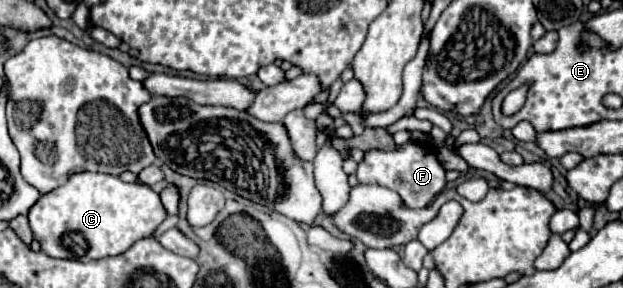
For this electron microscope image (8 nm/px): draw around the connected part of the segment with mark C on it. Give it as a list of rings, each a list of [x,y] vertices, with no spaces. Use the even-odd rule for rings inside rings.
[[[94,172],[72,174],[64,186],[58,186],[52,192],[40,196],[40,200],[28,212],[32,234],[40,242],[42,252],[52,258],[70,258],[80,262],[124,254],[134,242],[138,242],[140,238],[148,238],[164,218],[166,214],[160,206],[160,196],[150,186],[144,186],[140,182],[126,184],[118,176]]]

